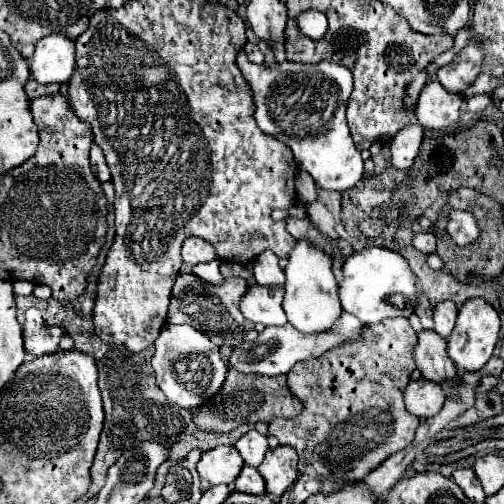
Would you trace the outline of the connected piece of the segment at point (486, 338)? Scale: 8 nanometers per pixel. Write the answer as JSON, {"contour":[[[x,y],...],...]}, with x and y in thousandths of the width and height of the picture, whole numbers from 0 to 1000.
{"contour":[[[937,591],[921,599],[921,607],[909,615],[909,639],[889,671],[889,706],[901,718],[909,738],[948,738],[956,726],[972,714],[980,687],[988,679],[992,643],[988,643],[988,619],[956,591]]]}

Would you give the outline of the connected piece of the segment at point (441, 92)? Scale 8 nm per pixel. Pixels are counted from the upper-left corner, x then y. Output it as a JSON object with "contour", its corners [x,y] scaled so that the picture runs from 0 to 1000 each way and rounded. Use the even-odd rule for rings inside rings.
{"contour":[[[857,155],[829,190],[825,234],[845,258],[877,258],[909,242],[921,202],[925,194],[917,187],[889,183],[869,159]]]}

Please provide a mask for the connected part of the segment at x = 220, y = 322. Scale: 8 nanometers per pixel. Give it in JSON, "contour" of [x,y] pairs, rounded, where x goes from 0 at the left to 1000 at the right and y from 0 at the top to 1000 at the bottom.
{"contour":[[[369,536],[353,540],[349,563],[341,571],[337,611],[333,611],[333,639],[341,643],[377,643],[389,655],[405,659],[429,687],[460,690],[480,679],[488,635],[480,619],[472,615],[476,587],[492,575],[492,563],[484,552],[452,548],[444,552],[440,567],[413,567],[413,560],[397,560],[389,544],[377,544]]]}

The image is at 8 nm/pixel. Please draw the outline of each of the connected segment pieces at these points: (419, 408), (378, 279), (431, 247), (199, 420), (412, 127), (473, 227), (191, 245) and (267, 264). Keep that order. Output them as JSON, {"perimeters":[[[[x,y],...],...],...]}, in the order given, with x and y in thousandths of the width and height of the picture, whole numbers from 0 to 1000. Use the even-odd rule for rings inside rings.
{"perimeters":[[[[833,750],[806,766],[802,802],[813,821],[821,821],[829,829],[857,829],[881,806],[881,786],[865,758]]],[[[734,488],[694,504],[679,528],[679,560],[671,563],[679,615],[702,623],[718,643],[750,643],[786,627],[810,631],[825,607],[825,599],[817,599],[825,579],[825,548],[810,532],[806,512],[782,496]]],[[[833,460],[821,468],[817,488],[837,504],[861,504],[865,500],[865,468],[857,460]]],[[[456,726],[437,782],[429,782],[405,806],[393,806],[389,813],[381,813],[381,829],[385,829],[385,841],[401,849],[405,857],[448,861],[480,841],[536,837],[548,825],[587,829],[599,817],[599,810],[603,802],[571,774],[567,746],[536,750],[520,742],[476,742],[472,734],[460,734]]],[[[821,242],[798,254],[778,278],[774,278],[774,321],[778,333],[806,337],[825,317],[825,306],[833,302],[833,282],[841,274],[841,254]]],[[[897,417],[893,421],[893,440],[885,452],[897,468],[897,476],[909,488],[929,488],[933,480],[940,480],[952,464],[944,433],[933,421],[917,421],[917,417]]],[[[377,468],[365,484],[361,484],[361,516],[365,524],[389,528],[389,524],[405,524],[429,512],[425,488],[401,472],[385,472]]],[[[524,496],[524,504],[512,504],[504,516],[504,552],[512,563],[563,563],[563,540],[552,528],[548,504],[540,496]]]]}

